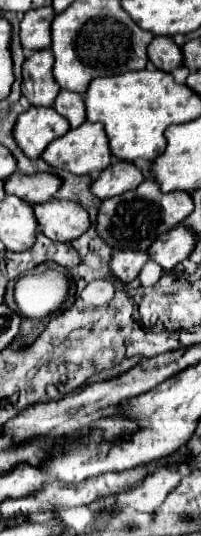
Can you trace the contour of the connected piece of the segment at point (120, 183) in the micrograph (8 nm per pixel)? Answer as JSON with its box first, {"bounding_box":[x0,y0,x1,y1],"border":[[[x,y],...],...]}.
{"bounding_box":[90,161,144,201],"border":[[[114,161],[110,167],[106,167],[94,177],[90,189],[92,195],[104,201],[116,197],[118,193],[136,189],[142,181],[144,181],[144,173],[138,167],[134,167],[128,161]]]}

